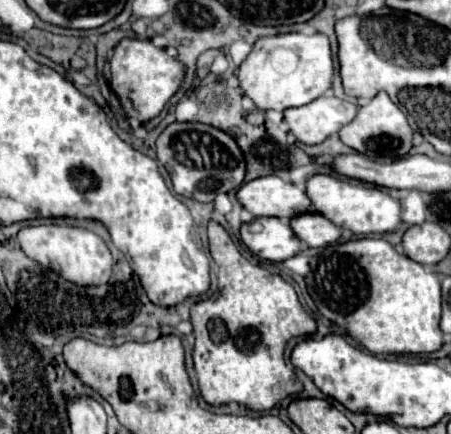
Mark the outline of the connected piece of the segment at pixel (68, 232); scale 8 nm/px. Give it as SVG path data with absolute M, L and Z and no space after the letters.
M41 224L41 226L25 226L19 230L17 240L23 248L23 252L37 260L41 266L55 270L59 276L73 284L81 286L97 286L105 284L111 276L111 252L103 238L99 238L95 232L75 226L55 226L55 224Z

